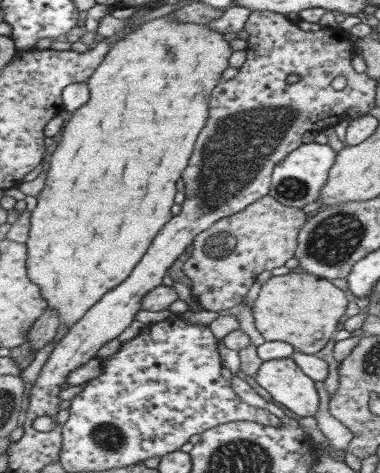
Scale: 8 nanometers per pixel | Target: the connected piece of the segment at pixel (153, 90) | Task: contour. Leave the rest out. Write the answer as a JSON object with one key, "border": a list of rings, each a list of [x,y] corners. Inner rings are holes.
{"border":[[[162,16],[152,19],[148,22],[140,24],[138,28],[134,28],[132,32],[128,32],[126,36],[122,36],[120,40],[110,44],[110,51],[105,54],[102,63],[95,70],[95,73],[88,79],[87,87],[89,88],[89,101],[82,105],[79,109],[70,113],[70,117],[63,124],[62,142],[50,157],[50,169],[46,175],[44,188],[38,200],[38,206],[31,213],[30,229],[26,248],[28,248],[28,259],[26,259],[26,268],[28,268],[28,276],[34,284],[38,284],[44,300],[46,300],[47,308],[56,308],[58,310],[58,320],[66,327],[74,326],[78,320],[98,301],[114,287],[120,285],[124,281],[142,256],[150,247],[154,237],[158,232],[171,220],[171,208],[175,204],[174,199],[177,192],[178,181],[182,177],[184,168],[188,165],[192,151],[194,151],[194,143],[200,135],[209,114],[209,100],[212,91],[224,81],[222,74],[230,63],[230,55],[232,55],[230,42],[224,38],[224,34],[208,28],[206,24],[198,24],[192,22],[180,22],[174,16]]]}

